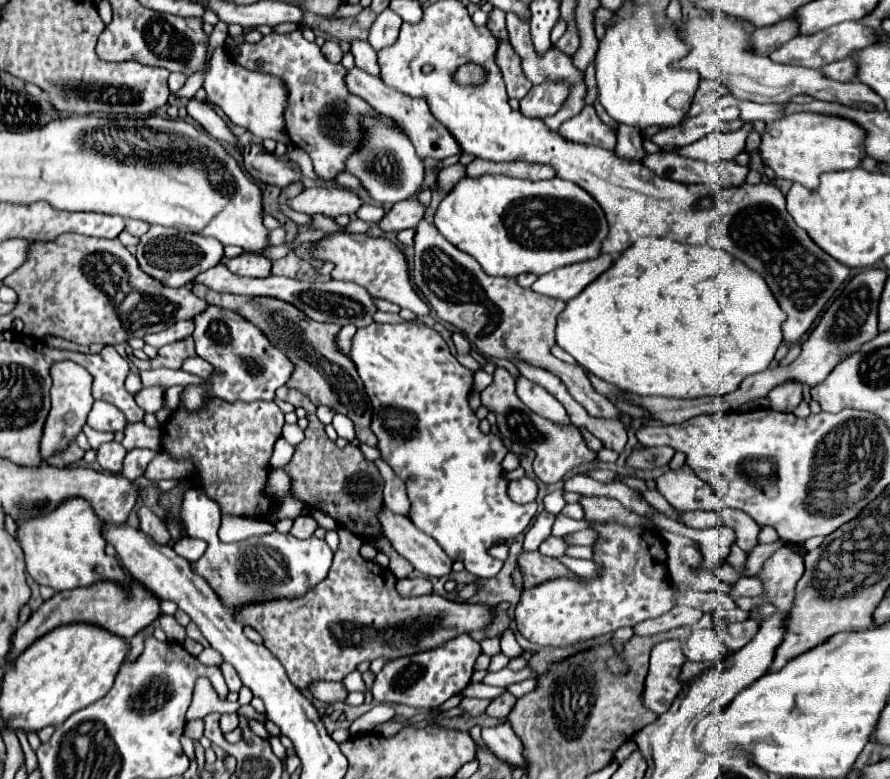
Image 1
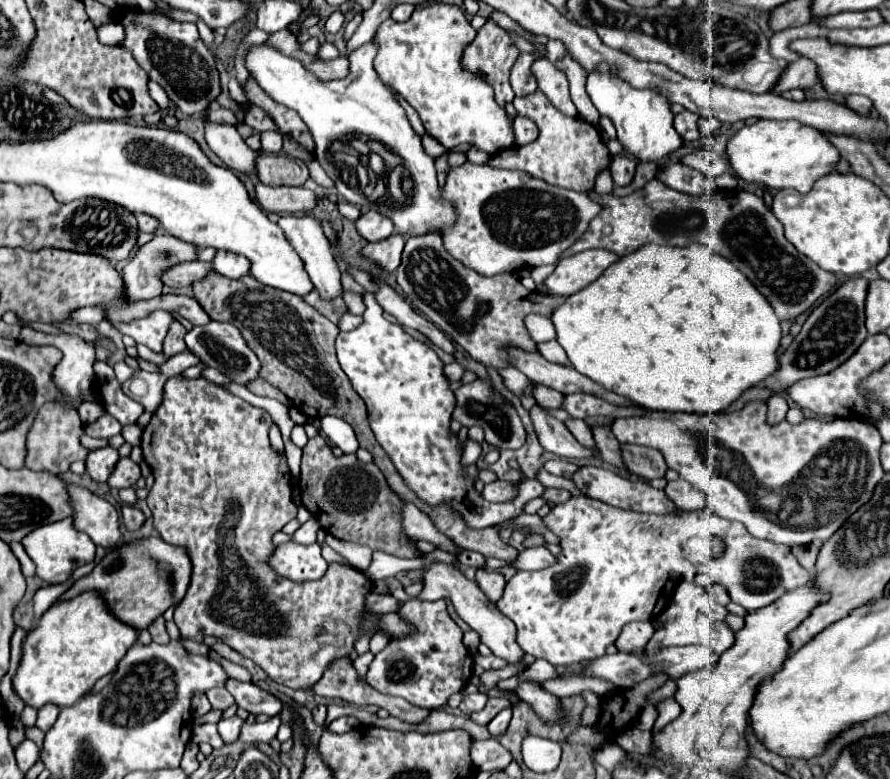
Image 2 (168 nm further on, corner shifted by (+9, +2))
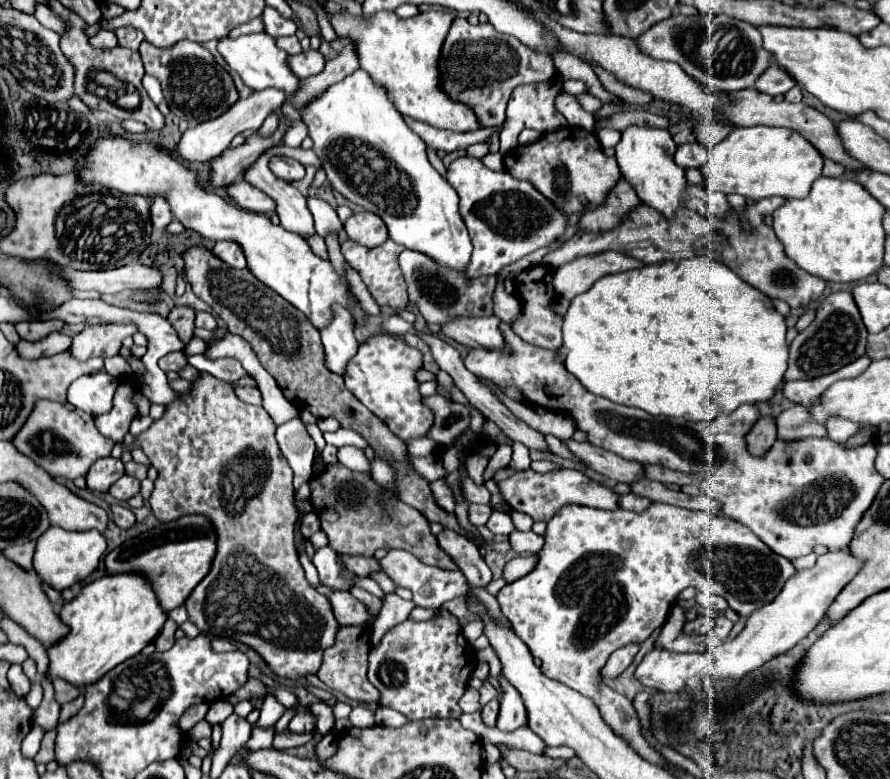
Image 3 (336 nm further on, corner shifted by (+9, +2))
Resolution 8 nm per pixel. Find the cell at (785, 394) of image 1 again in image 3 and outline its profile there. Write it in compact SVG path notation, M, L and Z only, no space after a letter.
M762 416L754 428L750 430L750 434L746 436L748 442L748 450L752 454L762 454L766 452L776 440L776 418L774 416Z

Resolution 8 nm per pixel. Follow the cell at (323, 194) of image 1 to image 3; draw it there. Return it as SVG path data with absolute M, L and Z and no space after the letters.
M238 180L228 188L228 194L232 202L236 202L240 208L250 210L250 212L262 212L262 214L272 214L276 210L276 202L268 198L262 190L256 190L252 184Z

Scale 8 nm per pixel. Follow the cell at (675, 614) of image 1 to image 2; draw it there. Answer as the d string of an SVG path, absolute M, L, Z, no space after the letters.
M636 622L632 626L624 626L620 638L616 640L616 648L618 652L624 652L624 654L644 652L652 634L654 634L654 626L650 622Z

